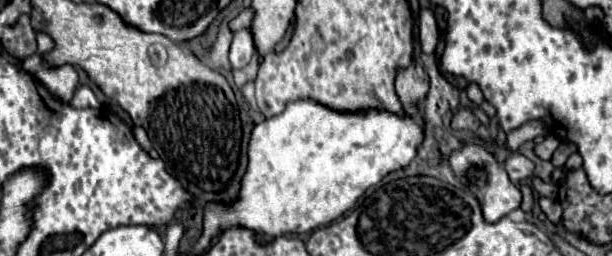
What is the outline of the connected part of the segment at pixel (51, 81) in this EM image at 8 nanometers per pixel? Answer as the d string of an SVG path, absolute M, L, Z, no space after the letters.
M38 54L26 58L22 62L22 68L26 72L34 72L36 78L62 102L70 102L76 88L78 88L78 72L74 66L64 64L64 66L56 66L56 68L48 68L38 60Z

